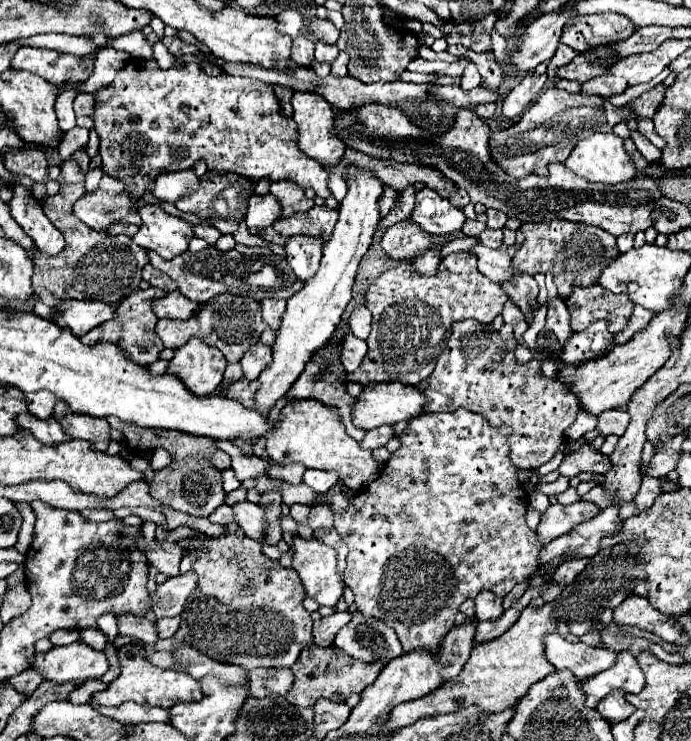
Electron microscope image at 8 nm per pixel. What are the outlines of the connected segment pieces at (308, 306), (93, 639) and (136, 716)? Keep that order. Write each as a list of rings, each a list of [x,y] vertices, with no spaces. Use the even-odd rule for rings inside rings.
[[[354,167],[348,169],[348,195],[340,203],[340,217],[338,223],[332,231],[330,241],[324,245],[324,255],[320,261],[320,269],[316,275],[304,283],[304,287],[288,299],[286,313],[282,315],[282,325],[278,329],[276,341],[272,345],[272,363],[262,371],[260,379],[260,389],[256,393],[256,411],[262,415],[268,415],[270,407],[286,395],[286,391],[292,387],[292,383],[300,377],[304,371],[306,361],[312,357],[312,353],[322,347],[330,337],[334,335],[342,311],[352,299],[352,285],[356,277],[356,269],[360,259],[366,255],[374,229],[380,221],[378,215],[378,197],[382,195],[384,187],[382,183],[370,175],[370,173],[360,173]]]
[[[84,629],[84,631],[80,631],[80,639],[82,641],[86,641],[86,645],[90,645],[90,647],[94,647],[94,649],[102,649],[104,645],[106,645],[106,635],[102,633],[102,631],[98,631],[98,629]]]
[[[126,703],[126,705],[120,705],[120,707],[96,707],[96,711],[106,715],[106,717],[120,721],[122,725],[140,725],[140,723],[150,723],[152,719],[170,723],[170,711],[152,707],[152,705]]]

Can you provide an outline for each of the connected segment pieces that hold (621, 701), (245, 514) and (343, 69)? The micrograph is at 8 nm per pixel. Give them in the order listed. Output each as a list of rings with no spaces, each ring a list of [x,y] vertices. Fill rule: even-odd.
[[[616,689],[608,693],[600,703],[598,703],[598,713],[611,724],[620,723],[624,721],[634,709],[632,705],[626,701],[626,691],[622,689]]]
[[[244,501],[244,503],[238,503],[234,505],[234,515],[236,515],[236,523],[240,525],[240,529],[250,535],[252,539],[256,539],[258,543],[268,543],[268,537],[266,533],[262,533],[262,523],[266,521],[266,511],[256,505],[256,503],[250,503],[250,501]]]
[[[340,51],[340,55],[332,63],[332,75],[348,75],[348,61],[350,61],[348,53]]]

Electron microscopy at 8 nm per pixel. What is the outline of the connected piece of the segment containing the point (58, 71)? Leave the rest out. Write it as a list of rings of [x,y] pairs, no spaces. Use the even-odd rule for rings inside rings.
[[[20,47],[12,59],[14,69],[28,69],[52,85],[60,87],[68,81],[86,81],[92,75],[94,63],[90,61],[90,55],[84,57],[84,61],[76,55],[52,51],[52,49],[40,49],[40,47]]]

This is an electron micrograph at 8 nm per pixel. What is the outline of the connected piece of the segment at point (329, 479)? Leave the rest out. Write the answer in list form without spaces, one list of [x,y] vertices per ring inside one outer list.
[[[306,469],[306,473],[304,473],[304,483],[306,483],[308,487],[312,487],[316,493],[328,493],[328,489],[338,483],[338,475],[336,475],[336,473],[328,473],[328,471]]]

